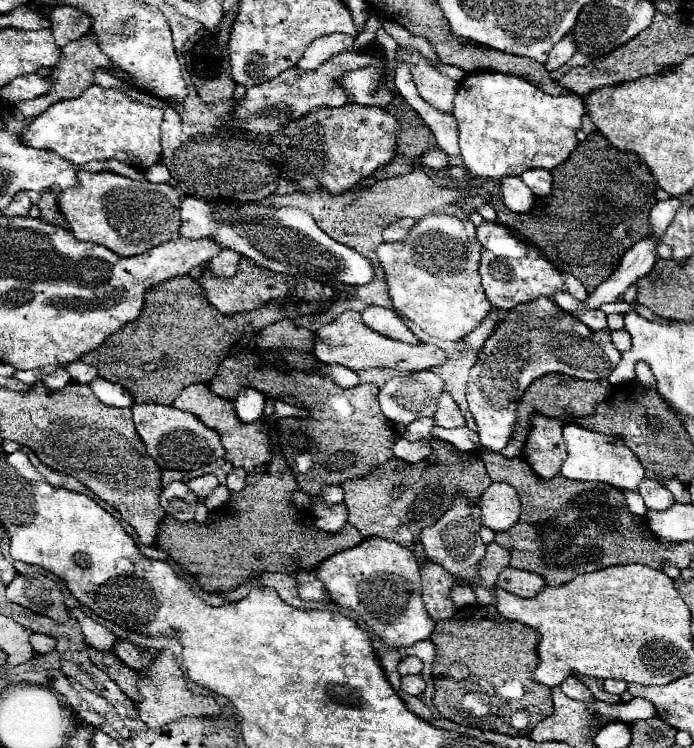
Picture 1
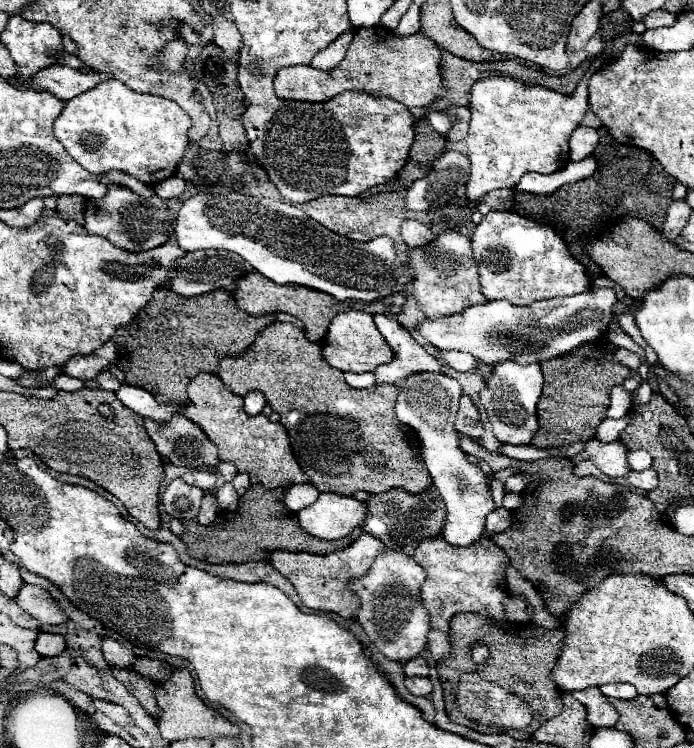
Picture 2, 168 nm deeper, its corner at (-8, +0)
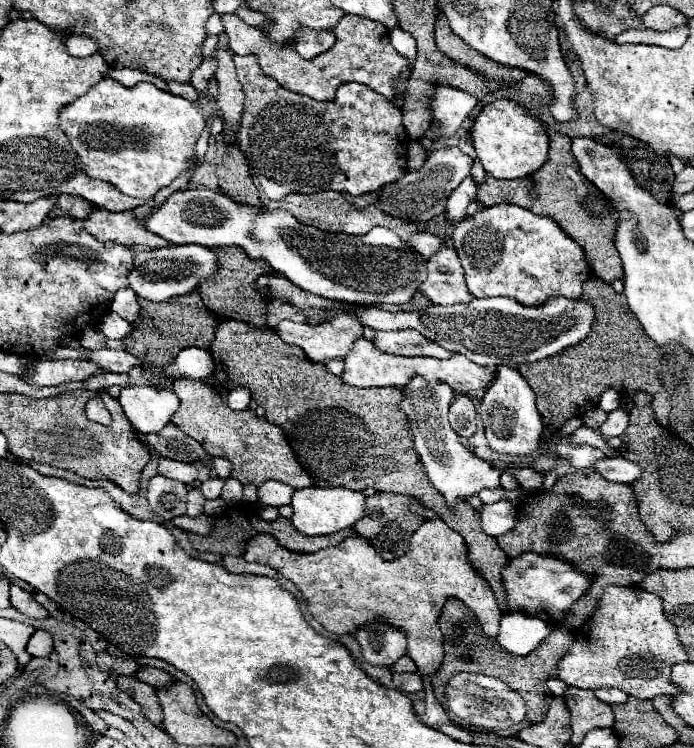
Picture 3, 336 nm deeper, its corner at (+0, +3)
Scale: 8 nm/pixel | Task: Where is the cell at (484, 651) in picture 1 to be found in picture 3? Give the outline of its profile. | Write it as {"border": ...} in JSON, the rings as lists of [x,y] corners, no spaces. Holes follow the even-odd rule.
{"border":[[[448,599],[448,603],[444,605],[442,615],[438,619],[438,625],[446,639],[446,643],[444,643],[446,657],[444,657],[440,669],[432,675],[432,681],[448,681],[448,677],[452,677],[452,673],[460,673],[460,669],[468,669],[468,673],[488,673],[490,677],[500,677],[500,681],[508,681],[508,685],[512,685],[512,689],[516,689],[516,693],[520,693],[520,697],[524,697],[524,727],[528,727],[532,723],[540,723],[546,717],[548,703],[554,697],[546,683],[548,683],[548,679],[556,677],[556,673],[558,673],[556,665],[572,643],[570,631],[554,627],[552,633],[538,645],[536,651],[532,651],[524,657],[514,657],[512,653],[502,649],[496,639],[490,639],[480,629],[480,623],[476,621],[474,613],[458,599]],[[456,629],[460,629],[460,633],[456,633]],[[466,651],[470,653],[470,661],[462,659],[462,655]]]}

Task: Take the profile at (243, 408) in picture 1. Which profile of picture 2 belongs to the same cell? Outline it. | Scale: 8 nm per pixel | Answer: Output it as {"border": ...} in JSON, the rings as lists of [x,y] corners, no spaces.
{"border":[[[254,390],[254,392],[250,392],[250,394],[244,396],[244,410],[246,410],[246,414],[250,414],[250,416],[260,414],[264,406],[266,406],[266,400],[264,400],[262,392]]]}

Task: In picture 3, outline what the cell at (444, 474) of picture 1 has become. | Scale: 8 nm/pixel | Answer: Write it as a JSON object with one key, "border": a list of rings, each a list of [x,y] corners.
{"border":[[[374,493],[372,497],[366,497],[366,515],[354,525],[354,531],[370,539],[370,543],[386,561],[392,561],[406,553],[412,533],[424,521],[426,521],[424,515],[416,515],[410,511],[410,497],[396,493]]]}

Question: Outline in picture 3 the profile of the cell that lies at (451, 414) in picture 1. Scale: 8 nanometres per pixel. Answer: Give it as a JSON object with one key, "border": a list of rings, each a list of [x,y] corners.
{"border":[[[456,395],[450,405],[450,425],[460,437],[472,437],[476,433],[476,409],[468,395]]]}

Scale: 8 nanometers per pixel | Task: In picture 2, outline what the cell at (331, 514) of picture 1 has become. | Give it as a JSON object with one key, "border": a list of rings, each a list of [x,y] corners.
{"border":[[[326,492],[296,516],[308,534],[320,540],[338,540],[348,536],[354,528],[362,526],[366,514],[366,502],[360,502],[352,496]]]}

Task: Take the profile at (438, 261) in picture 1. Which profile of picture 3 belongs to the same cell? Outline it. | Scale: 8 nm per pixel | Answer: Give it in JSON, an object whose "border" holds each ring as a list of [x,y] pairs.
{"border":[[[444,243],[432,257],[428,257],[426,267],[428,279],[420,285],[420,293],[432,305],[468,303],[472,299],[464,281],[460,259],[450,245]]]}

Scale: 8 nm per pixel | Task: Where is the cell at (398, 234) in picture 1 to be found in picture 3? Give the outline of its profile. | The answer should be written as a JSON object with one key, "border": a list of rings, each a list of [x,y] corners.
{"border":[[[416,231],[410,235],[408,239],[408,245],[412,249],[416,249],[418,253],[422,253],[424,257],[430,257],[436,253],[436,249],[442,245],[442,239],[432,235],[432,233],[424,233],[424,231]]]}

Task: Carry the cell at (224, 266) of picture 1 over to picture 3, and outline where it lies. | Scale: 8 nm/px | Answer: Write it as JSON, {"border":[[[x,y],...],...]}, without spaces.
{"border":[[[182,245],[182,247],[164,247],[152,251],[140,251],[134,259],[134,269],[128,275],[130,289],[150,301],[168,301],[178,295],[186,295],[208,277],[216,277],[216,251],[202,245]]]}

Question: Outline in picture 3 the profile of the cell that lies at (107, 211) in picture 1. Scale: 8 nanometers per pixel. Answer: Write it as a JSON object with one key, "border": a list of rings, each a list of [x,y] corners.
{"border":[[[94,209],[88,219],[84,219],[84,229],[96,237],[98,241],[116,241],[120,245],[128,245],[128,247],[138,247],[138,245],[146,245],[146,247],[166,247],[168,241],[164,241],[162,237],[150,233],[148,229],[144,229],[144,225],[136,219],[136,215],[132,211],[120,211],[120,213],[112,213],[112,211],[104,211],[104,209]]]}

